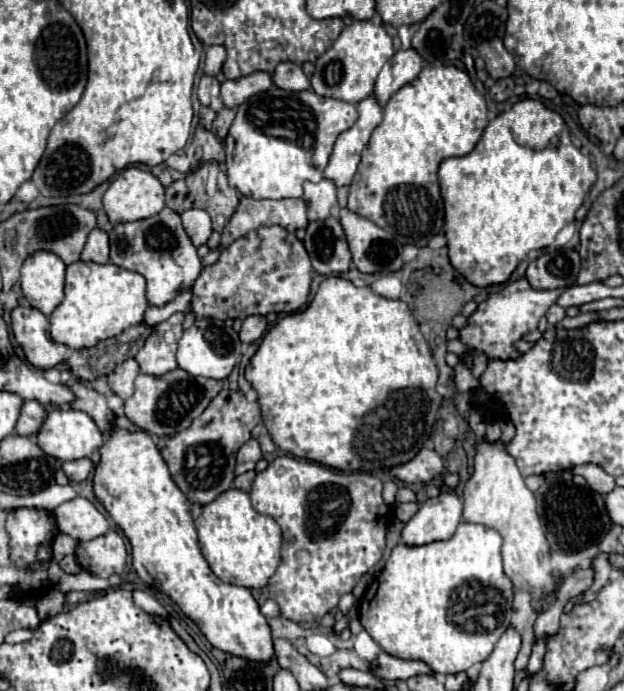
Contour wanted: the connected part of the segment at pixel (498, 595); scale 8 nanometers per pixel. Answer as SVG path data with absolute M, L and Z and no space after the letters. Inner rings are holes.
M461 521L451 539L433 541L419 547L409 547L405 543L395 545L381 575L359 601L359 621L389 655L425 661L435 673L449 675L467 671L471 665L489 657L493 645L509 627L513 611L511 603L513 583L503 571L501 535L479 523Z

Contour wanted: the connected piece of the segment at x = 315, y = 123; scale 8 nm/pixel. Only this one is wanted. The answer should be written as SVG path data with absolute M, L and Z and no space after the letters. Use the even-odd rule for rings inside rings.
M271 87L265 93L253 95L245 103L239 105L235 121L225 137L225 153L227 153L227 177L229 185L241 191L251 199L285 199L285 197L301 197L305 181L323 179L323 169L333 151L335 139L347 131L357 121L357 107L351 103L343 103L341 99L323 99L315 95L315 91L299 91L289 93L279 87Z

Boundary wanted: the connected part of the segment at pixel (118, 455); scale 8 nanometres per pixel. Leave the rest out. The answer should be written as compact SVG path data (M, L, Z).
M121 427L111 429L111 437L105 439L99 449L93 491L97 501L131 541L131 557L137 575L167 593L179 609L197 623L215 649L251 661L269 661L273 657L271 631L251 591L223 583L201 555L191 503L173 483L167 463L149 433Z

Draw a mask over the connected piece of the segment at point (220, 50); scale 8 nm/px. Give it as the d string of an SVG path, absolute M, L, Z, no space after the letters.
M211 45L205 57L205 75L217 75L223 67L223 61L225 61L225 47Z

